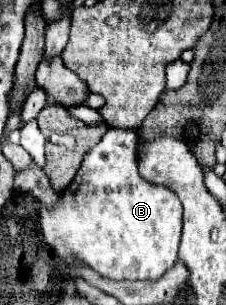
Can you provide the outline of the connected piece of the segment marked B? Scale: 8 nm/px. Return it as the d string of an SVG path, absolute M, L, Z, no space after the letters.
M109 129L103 139L99 141L99 145L95 145L95 149L91 149L87 153L87 157L83 159L83 165L79 167L75 179L71 181L71 185L61 193L61 199L53 205L53 209L39 209L39 221L41 221L41 231L43 231L43 239L45 243L53 249L53 253L57 253L59 257L63 257L67 263L73 263L75 259L83 261L85 265L89 265L91 269L95 269L99 275L107 277L107 279L115 279L115 281L123 281L123 279L159 279L175 261L177 261L177 249L179 249L179 241L181 241L181 203L179 199L175 199L175 193L171 193L171 189L167 187L157 187L157 185L151 185L147 183L139 171L137 171L137 141L139 141L139 135L137 135L137 129Z

